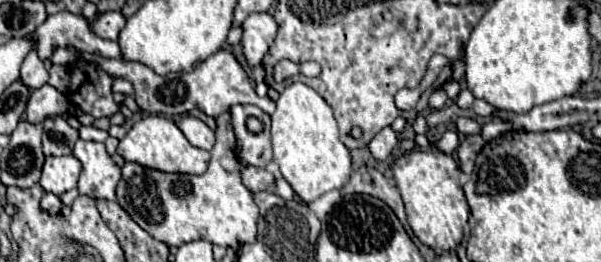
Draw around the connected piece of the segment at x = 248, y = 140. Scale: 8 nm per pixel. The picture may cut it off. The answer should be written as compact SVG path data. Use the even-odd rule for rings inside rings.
M232 106L232 126L236 134L236 148L240 160L252 166L264 168L272 160L272 150L270 150L270 116L262 112L258 106ZM256 116L262 124L264 130L260 134L254 134L246 128L246 118Z

